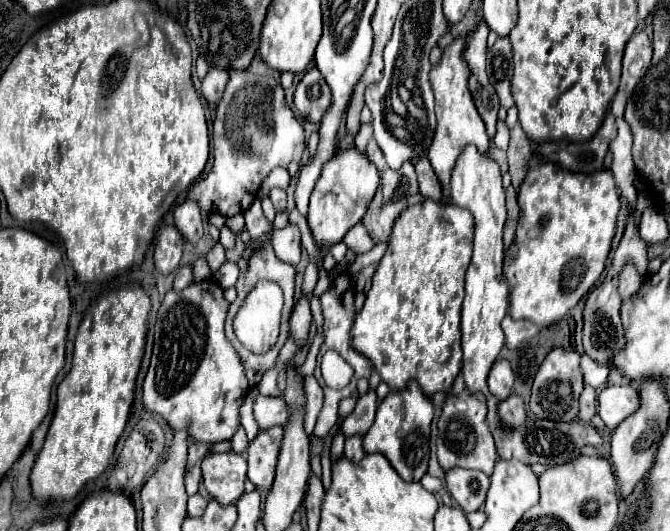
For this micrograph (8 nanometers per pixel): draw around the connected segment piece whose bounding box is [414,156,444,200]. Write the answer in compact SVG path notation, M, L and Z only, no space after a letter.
M422 156L416 164L416 174L418 174L418 184L420 184L420 194L424 198L432 198L432 200L442 200L442 184L438 180L438 176L434 174L430 162L426 156Z

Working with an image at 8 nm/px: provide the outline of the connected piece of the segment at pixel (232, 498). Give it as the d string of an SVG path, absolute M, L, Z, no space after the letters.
M208 454L202 460L202 480L212 498L222 506L234 504L244 494L246 460L240 454Z

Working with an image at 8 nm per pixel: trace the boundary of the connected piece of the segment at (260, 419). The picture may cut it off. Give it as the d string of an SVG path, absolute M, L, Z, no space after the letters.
M260 396L254 402L254 420L258 424L260 432L270 430L272 426L284 426L286 424L286 408L282 398L268 398Z

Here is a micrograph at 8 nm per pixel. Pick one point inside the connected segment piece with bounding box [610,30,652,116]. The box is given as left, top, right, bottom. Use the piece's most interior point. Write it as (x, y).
(638, 53)

